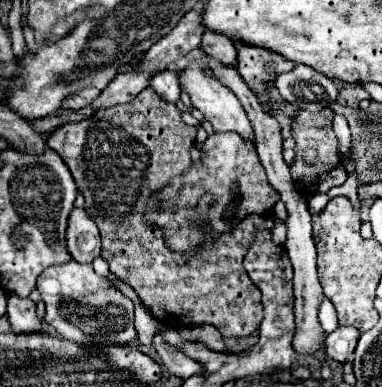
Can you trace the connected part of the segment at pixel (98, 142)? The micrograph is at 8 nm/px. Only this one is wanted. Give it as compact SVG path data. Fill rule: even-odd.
M145 87L129 103L101 109L93 117L83 121L63 123L53 133L49 133L47 147L57 151L71 169L73 179L85 197L85 211L89 213L89 217L93 217L93 221L99 227L103 241L101 257L109 263L111 273L137 291L141 303L147 307L151 315L155 315L159 323L171 329L209 323L215 325L223 337L251 335L261 323L263 309L261 309L261 291L245 273L243 257L249 249L249 241L253 241L253 229L257 229L257 225L273 227L273 221L261 215L247 215L243 221L239 221L235 229L231 229L229 233L219 233L217 237L209 237L213 235L213 231L209 231L207 227L203 231L205 237L201 241L201 249L197 249L191 255L169 249L163 229L147 227L143 219L153 191L165 187L171 175L183 175L193 167L193 161L189 157L189 147L193 147L195 143L195 133L197 129L183 123L181 111L175 105L161 101L151 87Z

